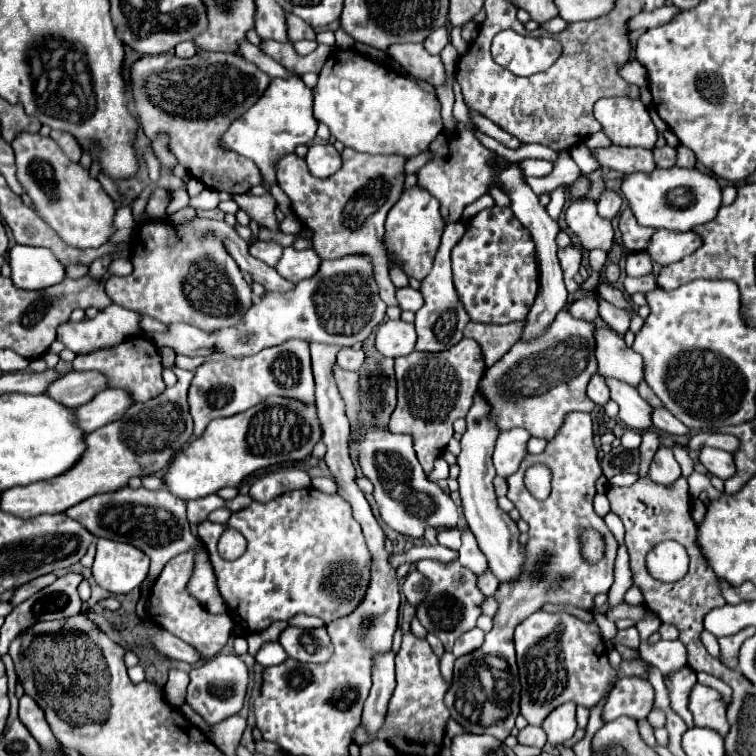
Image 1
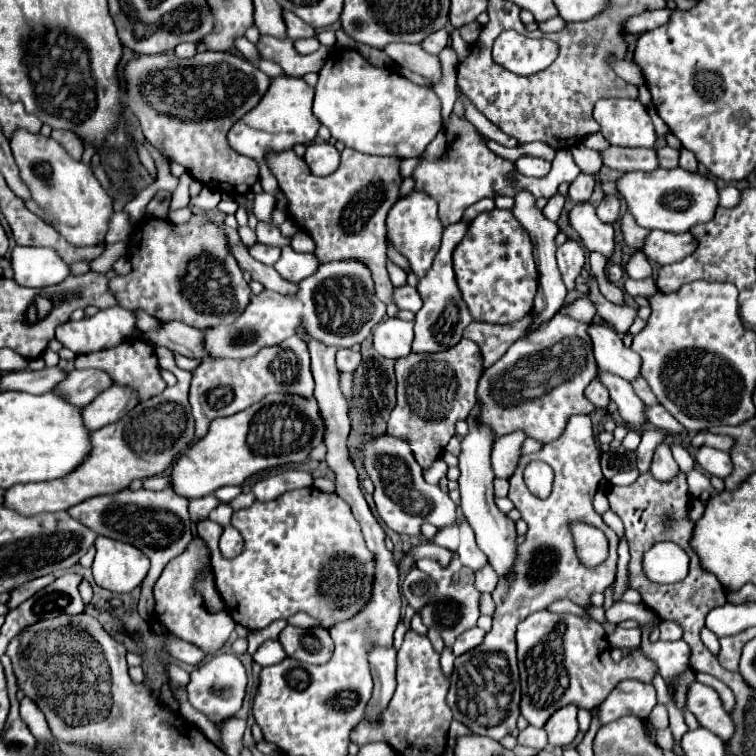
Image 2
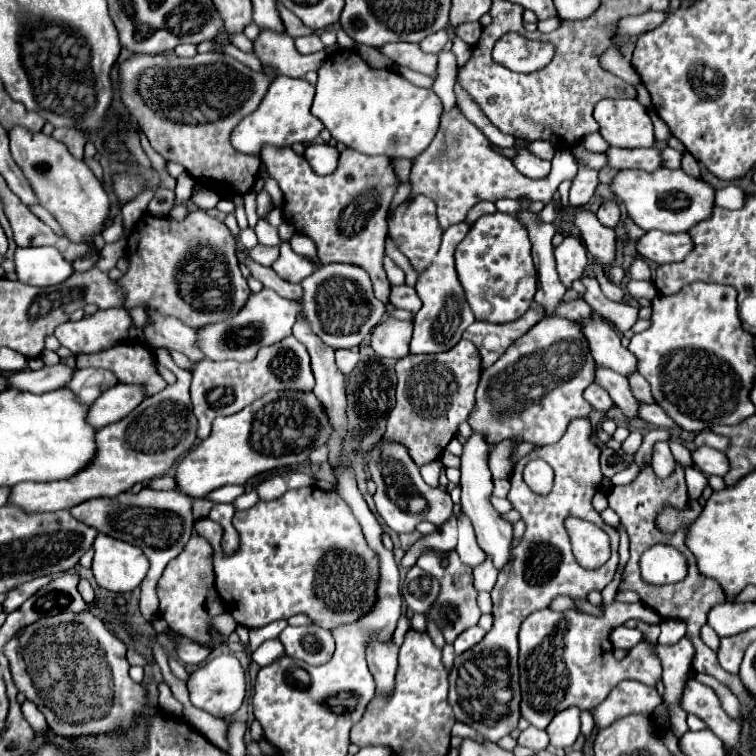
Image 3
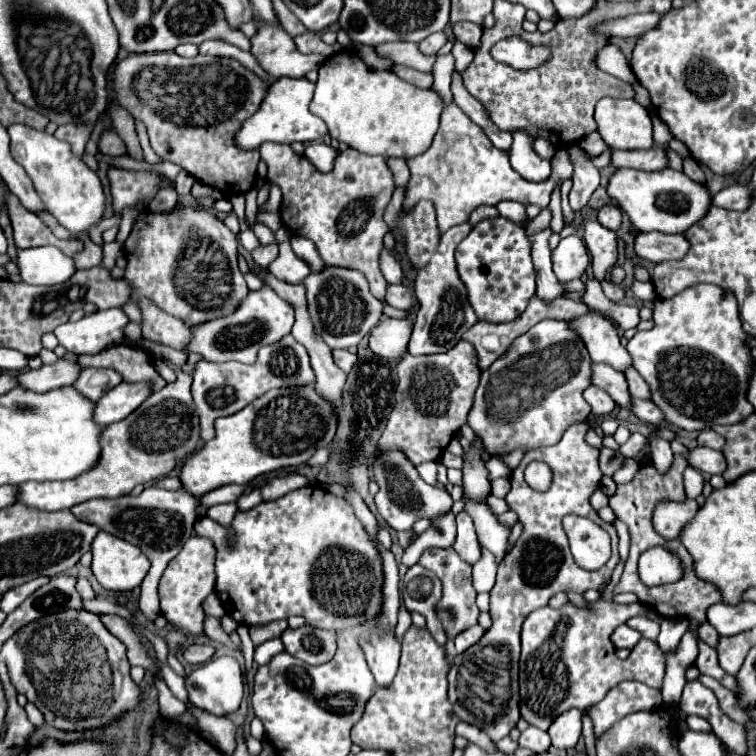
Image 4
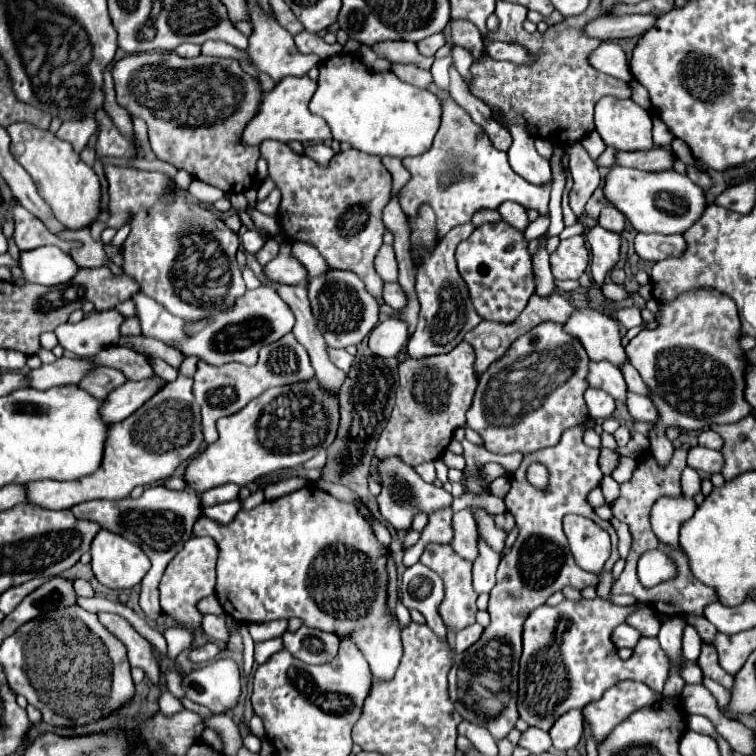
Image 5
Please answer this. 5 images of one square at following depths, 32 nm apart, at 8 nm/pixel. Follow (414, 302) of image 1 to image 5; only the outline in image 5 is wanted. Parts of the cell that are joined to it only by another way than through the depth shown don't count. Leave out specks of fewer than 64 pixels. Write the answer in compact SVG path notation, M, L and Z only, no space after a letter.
M384 282L384 290L382 290L382 298L390 308L404 308L406 306L406 294L404 290L396 284L396 282Z

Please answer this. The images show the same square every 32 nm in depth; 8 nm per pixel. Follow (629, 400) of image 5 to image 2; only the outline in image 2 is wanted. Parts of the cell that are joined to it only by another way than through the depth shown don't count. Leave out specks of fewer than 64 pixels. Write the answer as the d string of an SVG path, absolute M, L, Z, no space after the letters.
M656 404L656 406L646 406L644 416L646 416L646 420L648 420L652 426L656 426L656 428L660 428L660 430L678 432L678 434L684 432L684 428L680 426L680 422L676 422L676 420L664 410L664 406L660 406L660 404Z

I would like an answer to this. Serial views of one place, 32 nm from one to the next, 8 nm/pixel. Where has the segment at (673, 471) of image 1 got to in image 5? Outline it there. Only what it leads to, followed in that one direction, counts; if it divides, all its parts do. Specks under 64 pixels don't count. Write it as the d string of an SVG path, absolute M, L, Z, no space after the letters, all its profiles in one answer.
M716 290L688 292L670 304L660 304L660 314L656 320L660 324L656 330L642 330L634 340L630 340L626 346L626 356L628 362L640 372L644 384L648 386L648 396L660 414L648 432L648 438L650 450L658 458L658 464L666 466L674 452L672 442L666 438L666 428L678 426L682 430L704 430L712 424L732 424L748 416L752 406L744 398L746 362L744 352L738 346L738 338L742 336L738 310L728 296Z

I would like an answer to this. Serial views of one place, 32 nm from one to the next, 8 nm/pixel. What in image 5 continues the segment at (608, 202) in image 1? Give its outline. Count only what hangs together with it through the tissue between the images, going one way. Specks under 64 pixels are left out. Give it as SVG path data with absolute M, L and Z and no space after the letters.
M602 210L598 224L610 232L622 232L624 230L624 216L618 210Z

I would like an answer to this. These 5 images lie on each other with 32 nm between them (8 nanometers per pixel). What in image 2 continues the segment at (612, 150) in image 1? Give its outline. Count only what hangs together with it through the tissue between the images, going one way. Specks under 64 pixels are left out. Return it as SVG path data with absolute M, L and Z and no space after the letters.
M610 146L602 152L604 164L618 170L618 172L628 172L628 170L642 170L642 172L652 172L658 168L658 156L656 148L620 148L620 146Z

